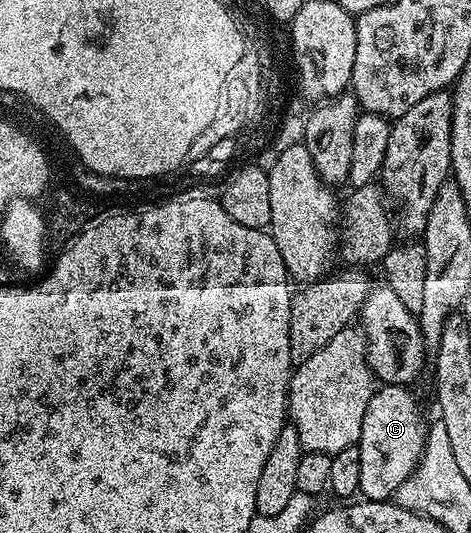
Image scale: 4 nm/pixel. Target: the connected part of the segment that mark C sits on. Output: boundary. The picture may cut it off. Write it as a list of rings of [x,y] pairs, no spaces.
[[[379,385],[364,411],[364,428],[360,432],[360,488],[358,494],[366,500],[390,500],[418,469],[422,450],[426,447],[427,419],[422,419],[422,406],[404,386]]]

